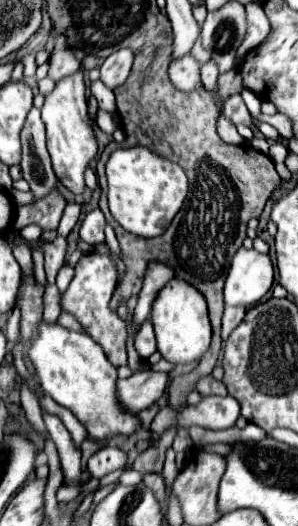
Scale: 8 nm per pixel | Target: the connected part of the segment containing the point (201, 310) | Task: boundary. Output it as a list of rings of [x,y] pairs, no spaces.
[[[172,278],[154,298],[152,302],[152,312],[150,320],[156,332],[158,340],[158,352],[174,362],[174,364],[188,364],[188,362],[198,362],[202,354],[210,346],[210,320],[208,320],[208,306],[204,296],[192,288],[192,284],[184,284],[184,280]]]

